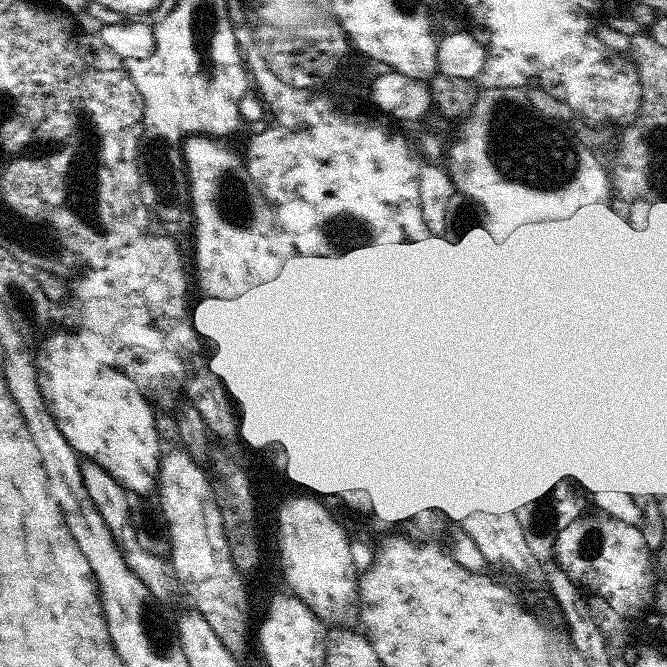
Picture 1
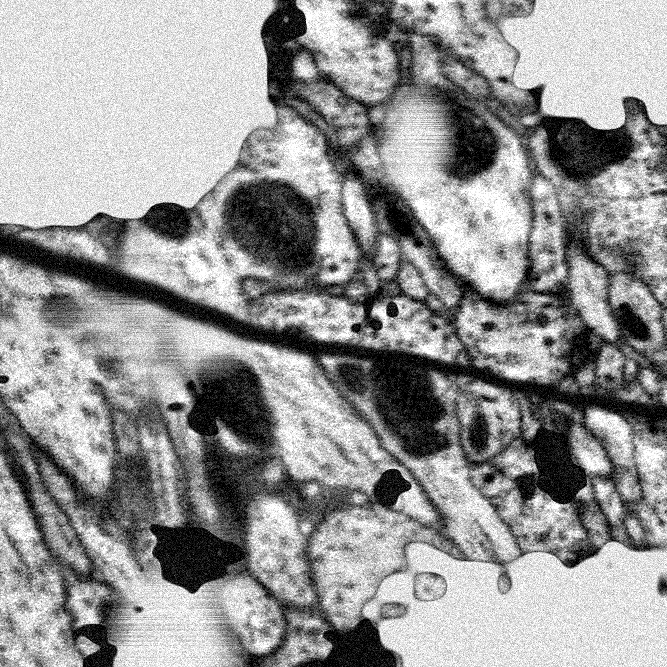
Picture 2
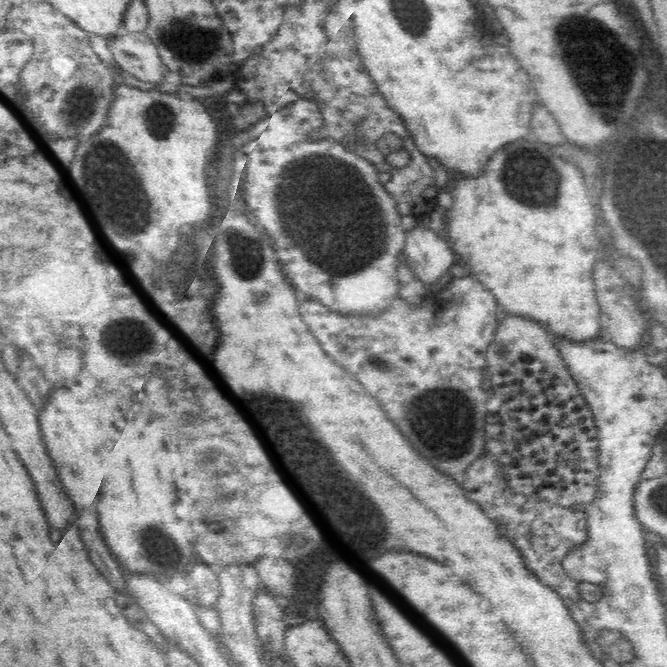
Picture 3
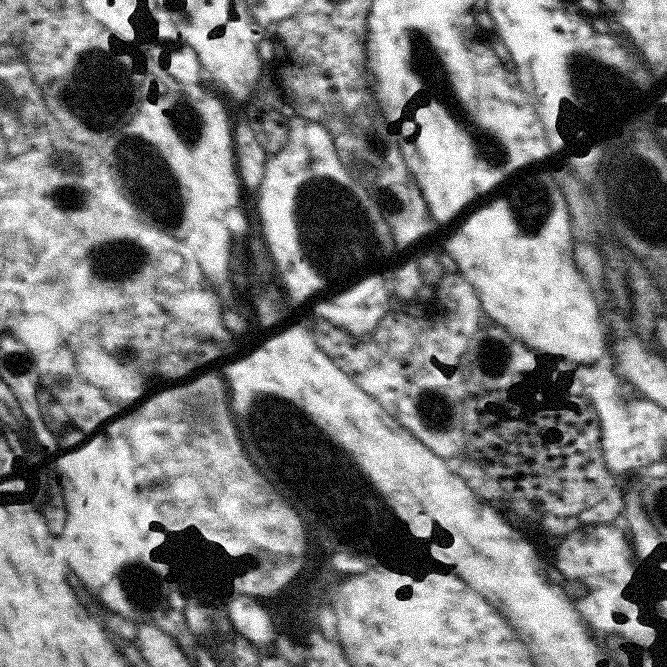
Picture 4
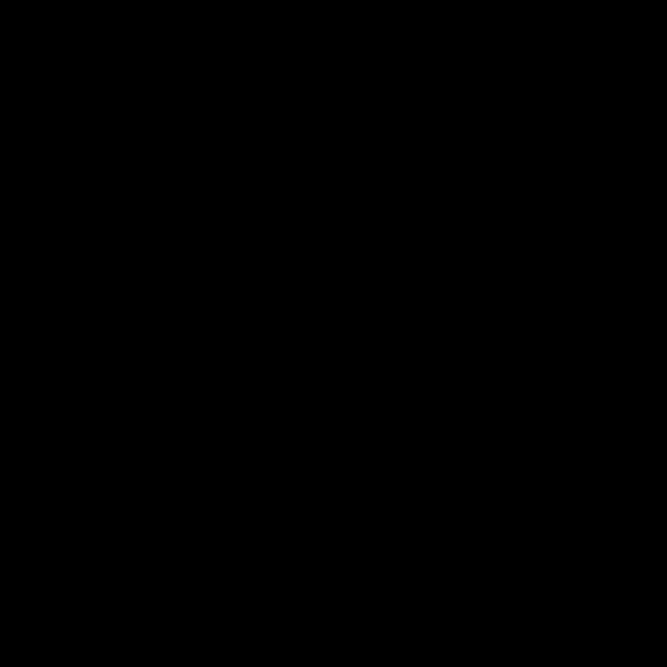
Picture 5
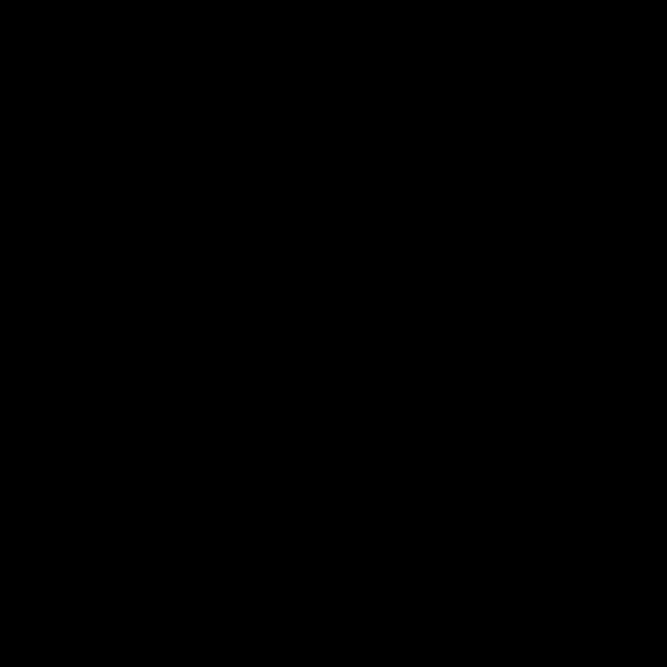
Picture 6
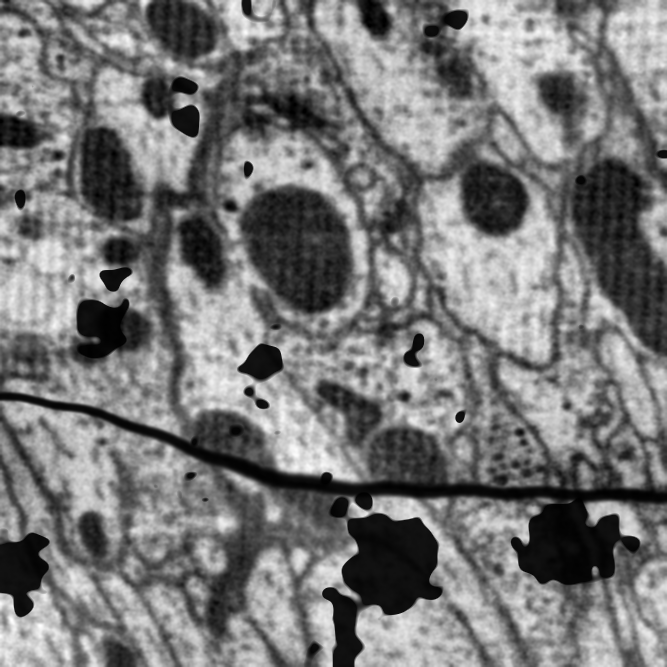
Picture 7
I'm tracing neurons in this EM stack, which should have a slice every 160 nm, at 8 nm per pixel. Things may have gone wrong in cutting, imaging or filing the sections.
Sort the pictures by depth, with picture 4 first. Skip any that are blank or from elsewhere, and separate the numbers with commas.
4, 3, 7, 2, 1

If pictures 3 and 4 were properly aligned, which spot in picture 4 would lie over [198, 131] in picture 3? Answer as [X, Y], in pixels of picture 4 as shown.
[224, 116]

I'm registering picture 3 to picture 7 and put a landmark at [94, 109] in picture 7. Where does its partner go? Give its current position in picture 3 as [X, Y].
[99, 114]

